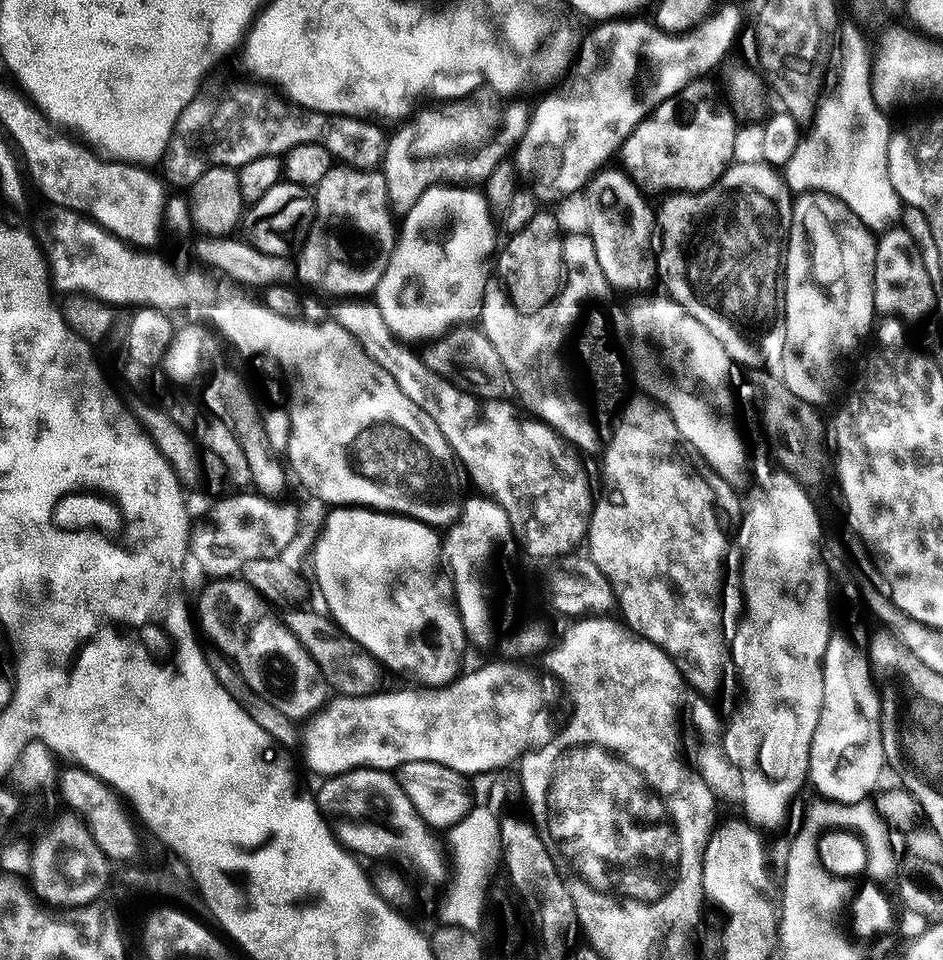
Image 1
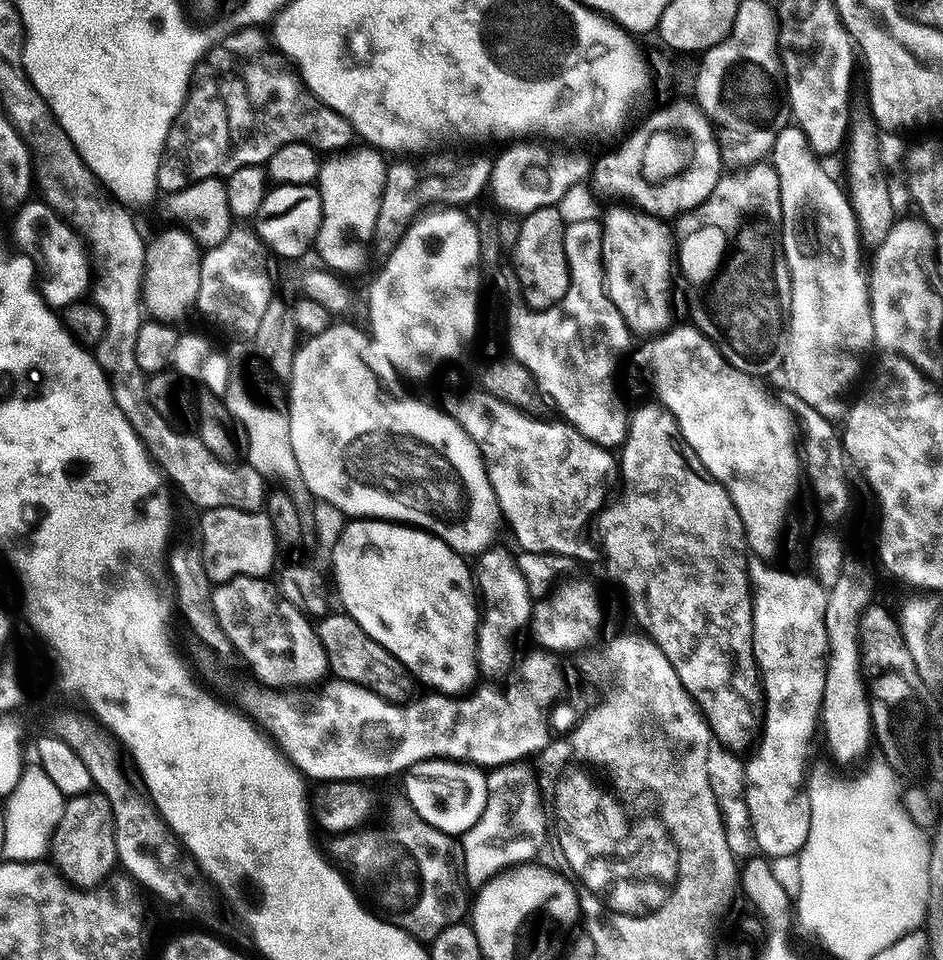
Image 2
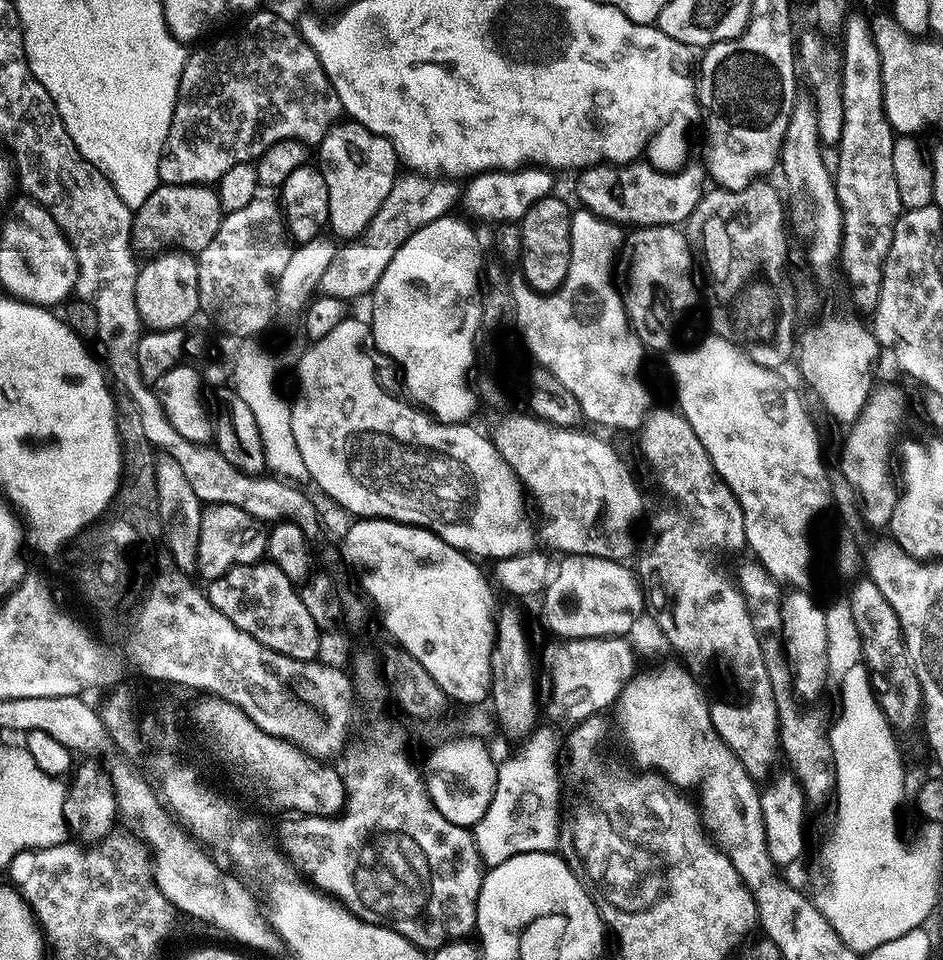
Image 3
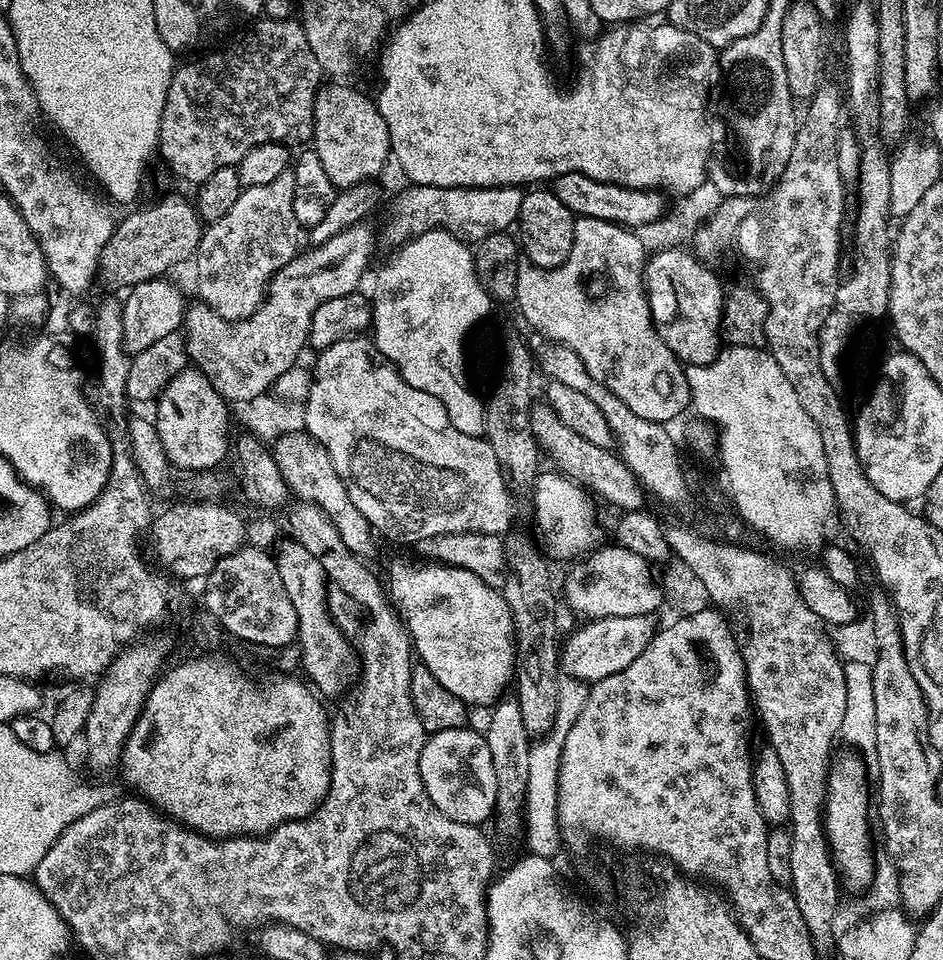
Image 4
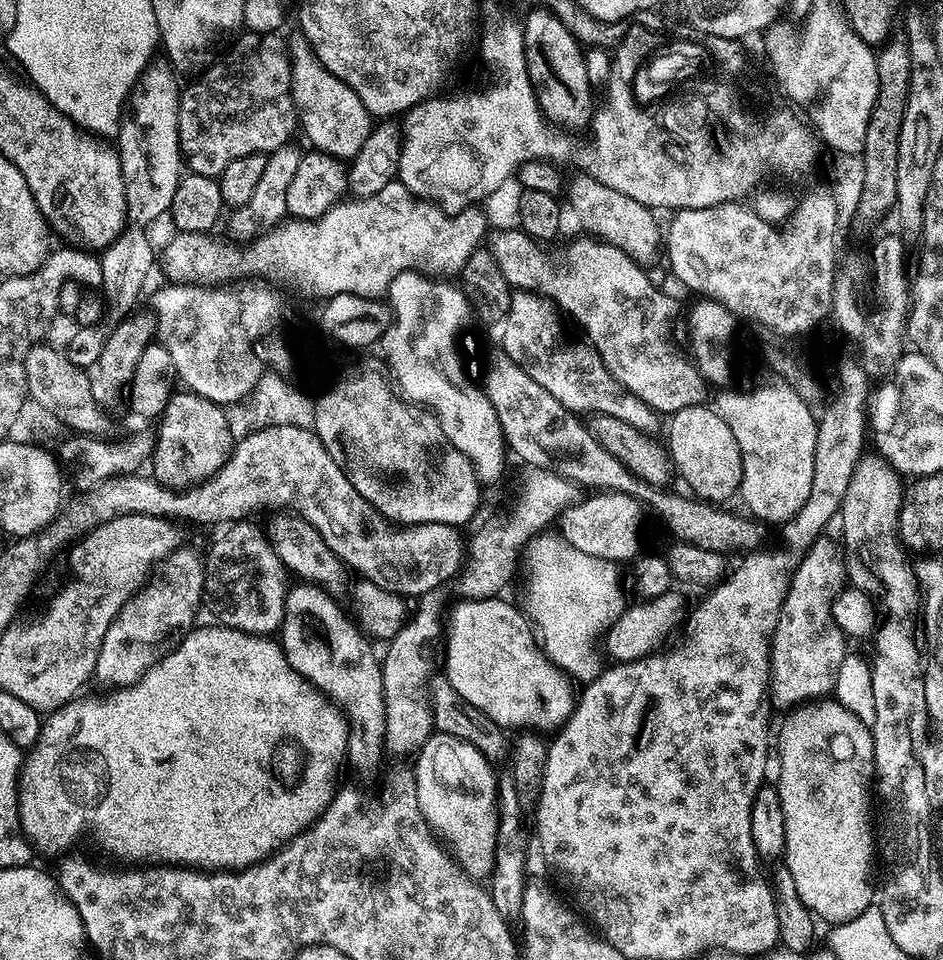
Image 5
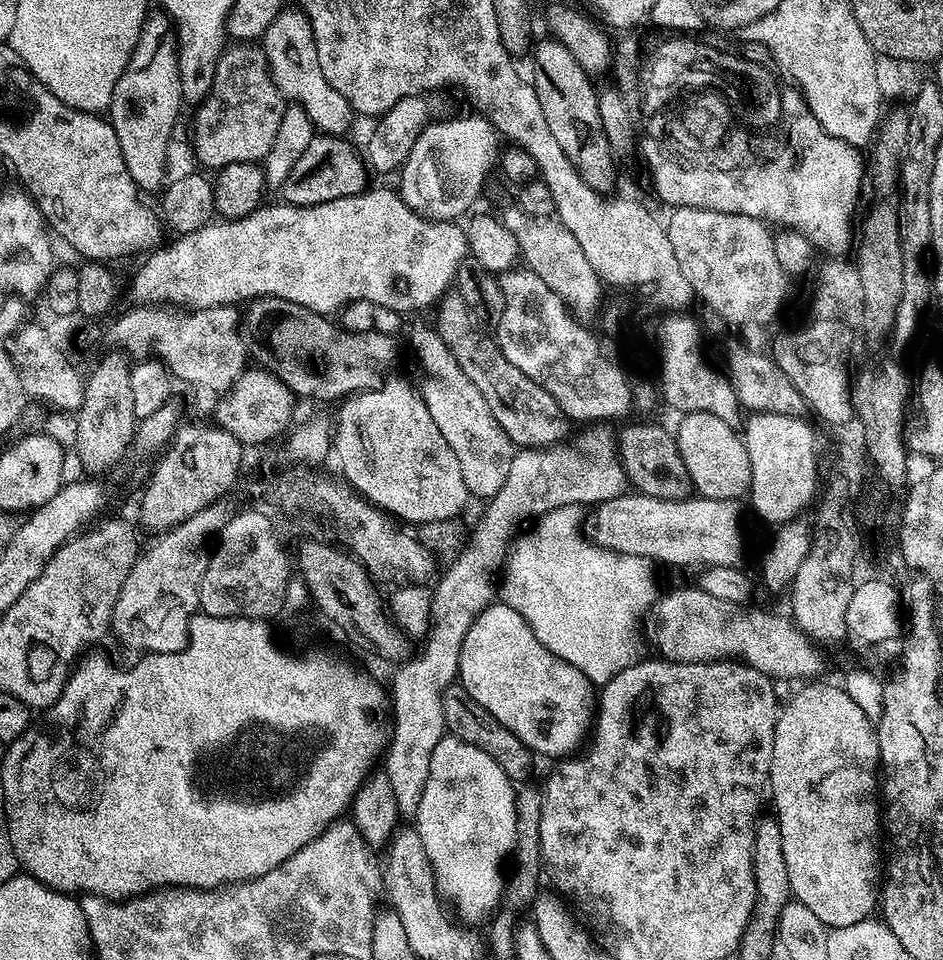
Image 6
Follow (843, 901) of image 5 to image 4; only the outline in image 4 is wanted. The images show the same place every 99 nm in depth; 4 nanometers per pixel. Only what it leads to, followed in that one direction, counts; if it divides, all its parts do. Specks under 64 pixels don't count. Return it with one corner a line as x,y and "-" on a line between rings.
837,755
828,769
828,783
824,793
824,831
828,838
834,867
843,887
845,884
848,888
864,890
871,884
878,863
877,857
872,857
872,836
868,833
868,768
860,761
863,759
859,755
848,755
852,756

